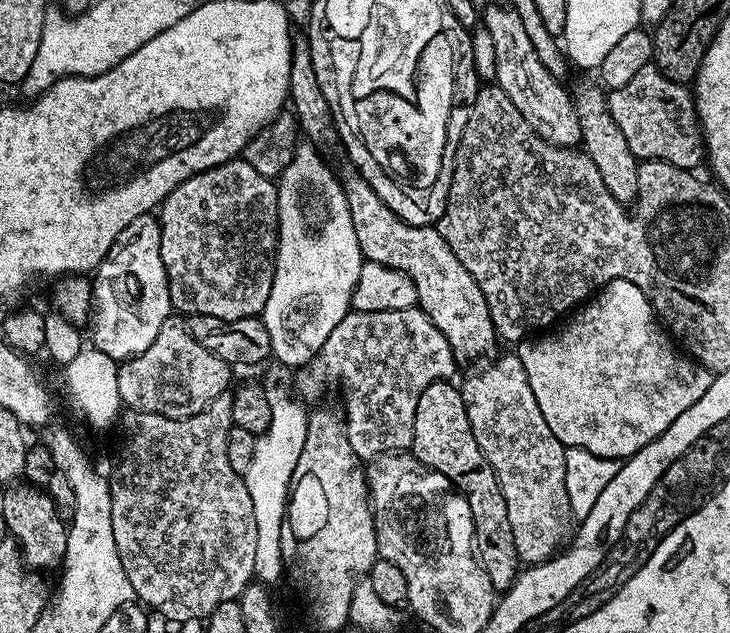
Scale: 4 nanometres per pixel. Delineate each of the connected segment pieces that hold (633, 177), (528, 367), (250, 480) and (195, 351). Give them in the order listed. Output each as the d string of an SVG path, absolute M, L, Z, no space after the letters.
M580 84L576 92L574 88L574 103L578 114L582 151L588 155L590 162L594 162L594 166L598 166L598 174L602 174L602 180L606 182L606 190L610 190L610 194L619 204L628 206L635 201L638 194L640 164L636 155L630 150L622 130L618 130L618 124L610 114L605 89L593 84Z
M611 280L587 301L586 307L588 309L585 312L577 311L571 317L573 320L556 337L541 335L536 338L541 338L541 340L533 339L528 342L533 342L533 344L525 343L523 345L525 348L519 349L518 355L528 375L530 390L534 390L534 398L538 398L538 410L542 410L542 418L546 418L546 426L550 426L550 430L554 430L554 434L560 439L565 449L581 448L595 456L623 462L636 452L641 452L650 442L654 442L654 438L662 435L672 425L674 418L678 418L678 414L686 414L686 410L690 410L690 406L694 406L694 402L698 402L698 398L702 398L702 394L706 394L706 390L710 390L714 373L708 368L703 368L699 362L693 362L687 355L677 351L673 341L663 331L656 332L658 317L653 312L647 298L638 290L638 286L634 286L634 282Z
M268 388L271 420L263 435L257 437L253 461L244 477L245 495L254 505L257 523L257 553L254 554L253 575L259 583L272 586L283 575L281 558L281 534L286 522L287 501L294 480L298 459L301 458L308 433L308 415L303 403L282 388Z
M170 318L158 330L158 338L146 346L146 350L133 360L123 361L116 374L116 395L121 401L128 403L133 412L153 412L171 420L190 418L208 407L214 398L225 395L229 391L228 383L232 380L233 365L228 364L218 354L210 354L188 332L188 325L183 319Z

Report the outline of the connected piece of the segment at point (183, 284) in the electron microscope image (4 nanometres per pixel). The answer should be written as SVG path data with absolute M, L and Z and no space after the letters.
M237 158L186 178L159 205L160 257L166 270L170 302L177 313L219 320L241 320L263 313L266 298L270 298L280 226L276 185L275 179L263 177L243 158Z

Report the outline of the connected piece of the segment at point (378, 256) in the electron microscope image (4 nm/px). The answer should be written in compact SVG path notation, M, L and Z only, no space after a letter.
M345 167L339 169L338 175L350 206L350 222L354 222L354 234L358 234L360 252L365 261L393 268L409 276L416 288L416 304L428 315L430 322L438 326L457 362L476 360L494 351L498 337L486 298L482 290L478 290L478 282L470 278L470 270L466 270L466 266L454 258L450 246L446 246L439 227L404 223L355 168Z

